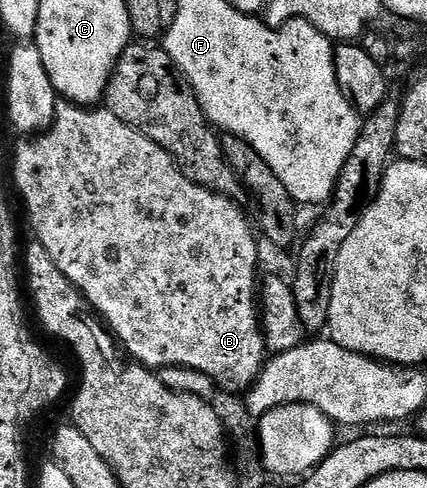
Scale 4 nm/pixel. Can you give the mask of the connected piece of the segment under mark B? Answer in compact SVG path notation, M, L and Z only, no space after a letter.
M61 104L57 108L56 118L52 120L52 126L33 137L36 137L33 141L22 142L16 153L16 185L24 196L24 205L28 208L29 219L32 220L32 229L36 232L35 240L60 262L74 282L85 291L90 305L92 300L91 308L103 318L128 355L153 371L181 367L205 373L221 390L224 388L228 393L243 394L251 389L266 360L262 313L258 308L258 277L256 281L260 249L256 246L257 234L254 232L253 222L251 225L244 218L243 211L236 206L237 202L233 198L225 197L223 193L209 189L207 185L201 185L185 172L181 162L177 161L169 150L163 149L156 141L151 141L143 129L129 121L123 121L107 107Z

